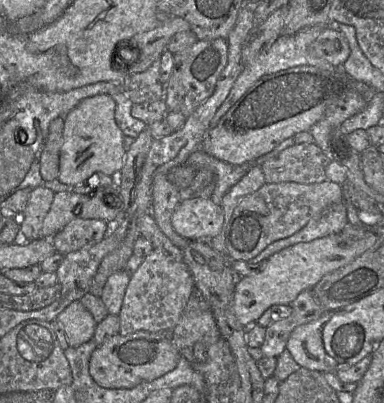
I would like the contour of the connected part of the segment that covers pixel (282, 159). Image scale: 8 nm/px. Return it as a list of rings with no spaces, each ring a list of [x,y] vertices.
[[[315,143],[294,144],[266,160],[261,169],[266,184],[296,182],[314,184],[326,179],[330,158]]]

